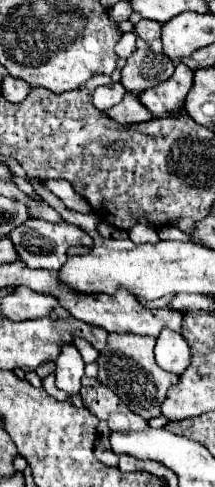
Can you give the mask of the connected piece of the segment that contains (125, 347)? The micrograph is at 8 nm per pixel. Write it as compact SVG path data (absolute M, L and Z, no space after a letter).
M110 333L106 347L98 357L98 375L96 379L110 387L122 403L136 415L152 419L160 415L160 403L172 383L178 383L178 375L160 369L154 361L154 337L134 335L134 333Z

